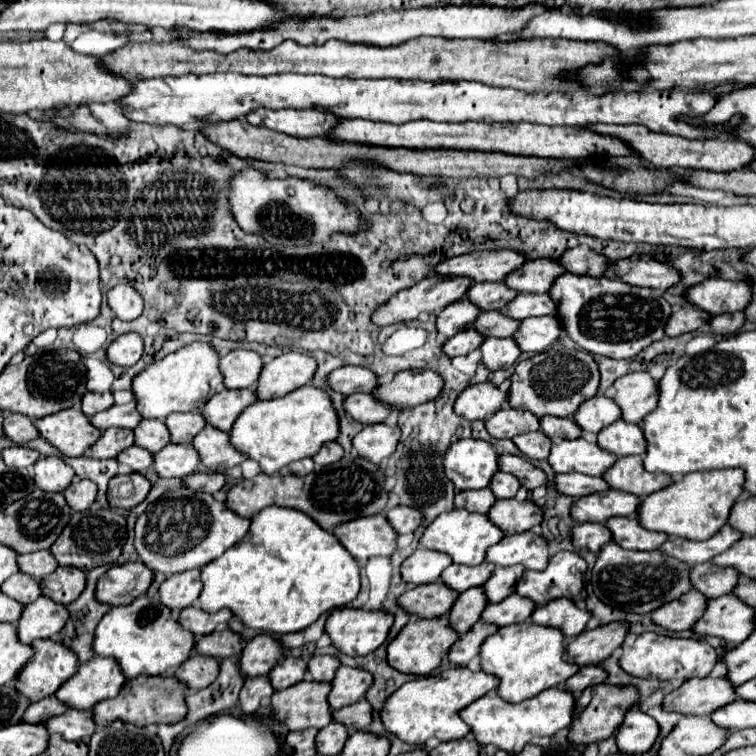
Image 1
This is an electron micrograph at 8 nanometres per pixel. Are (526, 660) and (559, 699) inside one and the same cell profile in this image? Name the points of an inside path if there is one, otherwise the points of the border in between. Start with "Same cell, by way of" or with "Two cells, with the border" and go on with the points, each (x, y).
Two cells, with the border (495, 692), (503, 700), (509, 701), (511, 704), (518, 704), (523, 700), (538, 696), (539, 692), (547, 691), (547, 688), (563, 686)

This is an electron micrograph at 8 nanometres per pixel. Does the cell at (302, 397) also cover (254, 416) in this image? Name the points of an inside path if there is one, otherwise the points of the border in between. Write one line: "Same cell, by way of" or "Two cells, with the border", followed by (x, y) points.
Same cell, by way of (289, 402), (260, 422)

